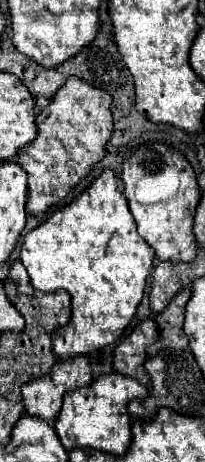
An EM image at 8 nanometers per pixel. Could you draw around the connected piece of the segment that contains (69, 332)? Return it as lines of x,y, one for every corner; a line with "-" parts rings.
104,171
94,179
94,183
70,205
58,209
50,215
42,225
30,231
24,237
20,261
30,275
30,283
34,289
42,291
58,291
64,289
72,297
72,319
66,327
54,331
54,353
58,359
72,359
72,357
86,357
106,345
112,345
124,329
130,325
136,309
144,297
146,281
152,273
154,251
146,245
146,241
138,235
134,217
128,209
126,197
118,191
116,175
112,171

